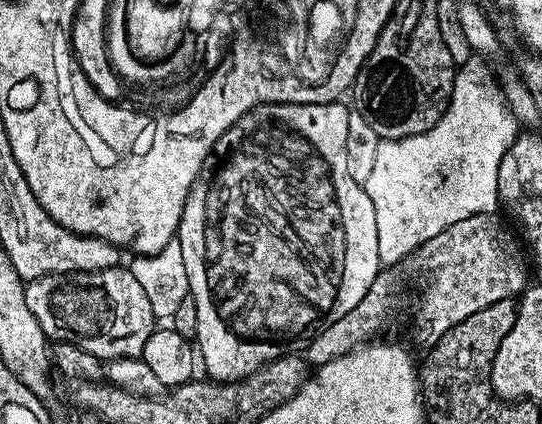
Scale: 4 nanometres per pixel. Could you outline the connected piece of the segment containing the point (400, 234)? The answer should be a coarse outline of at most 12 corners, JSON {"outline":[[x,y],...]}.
{"outline":[[489,63],[439,123],[382,138],[365,194],[379,261],[494,214],[521,125]]}

